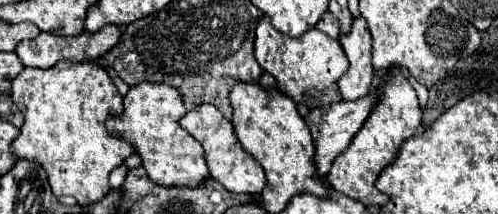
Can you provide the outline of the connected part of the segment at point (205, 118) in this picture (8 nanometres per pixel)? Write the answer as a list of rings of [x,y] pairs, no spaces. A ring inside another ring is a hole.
[[[203,105],[195,107],[191,113],[187,113],[181,123],[185,131],[189,131],[205,149],[207,167],[211,171],[211,177],[219,181],[227,191],[231,193],[245,193],[245,195],[259,195],[263,187],[267,185],[267,177],[263,167],[241,147],[241,143],[235,137],[231,121],[227,121],[215,107]]]

